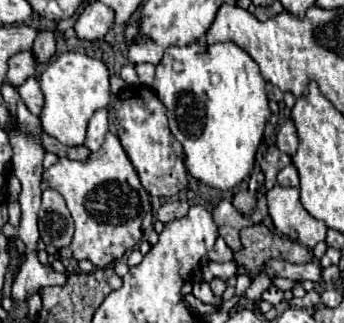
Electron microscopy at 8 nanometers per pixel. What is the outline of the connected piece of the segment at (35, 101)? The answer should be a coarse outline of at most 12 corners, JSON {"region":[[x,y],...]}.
{"region":[[28,77],[18,93],[26,107],[38,115],[44,95],[36,77]]}

